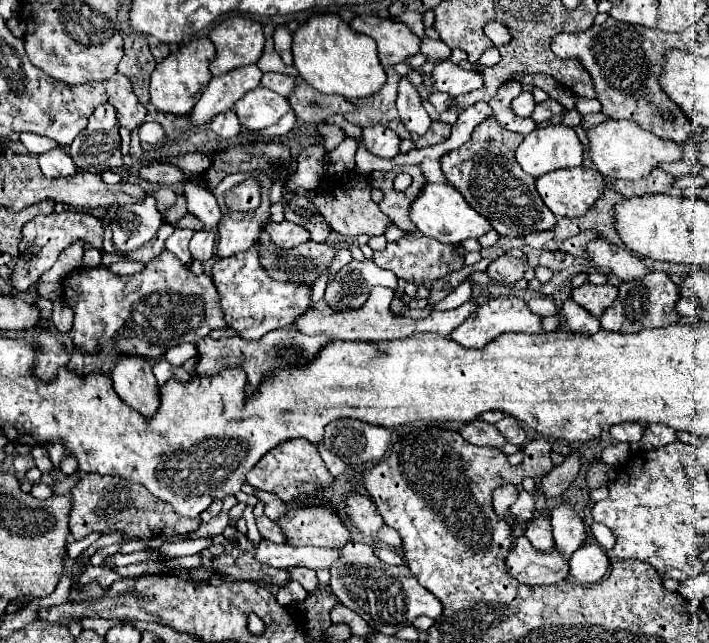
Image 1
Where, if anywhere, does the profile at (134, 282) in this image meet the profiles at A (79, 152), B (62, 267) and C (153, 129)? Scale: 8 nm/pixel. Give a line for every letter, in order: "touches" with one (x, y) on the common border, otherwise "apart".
A: apart
B: touches (70, 272)
C: apart

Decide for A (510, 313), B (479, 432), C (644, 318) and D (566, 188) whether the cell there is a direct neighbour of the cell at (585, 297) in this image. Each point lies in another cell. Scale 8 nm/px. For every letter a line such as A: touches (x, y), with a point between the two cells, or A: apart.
A: apart
B: apart
C: touches (611, 304)
D: apart

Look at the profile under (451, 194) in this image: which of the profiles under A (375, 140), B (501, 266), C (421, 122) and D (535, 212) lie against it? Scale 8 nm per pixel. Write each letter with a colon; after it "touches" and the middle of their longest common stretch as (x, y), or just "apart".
A: apart
B: apart
C: apart
D: touches (470, 204)

